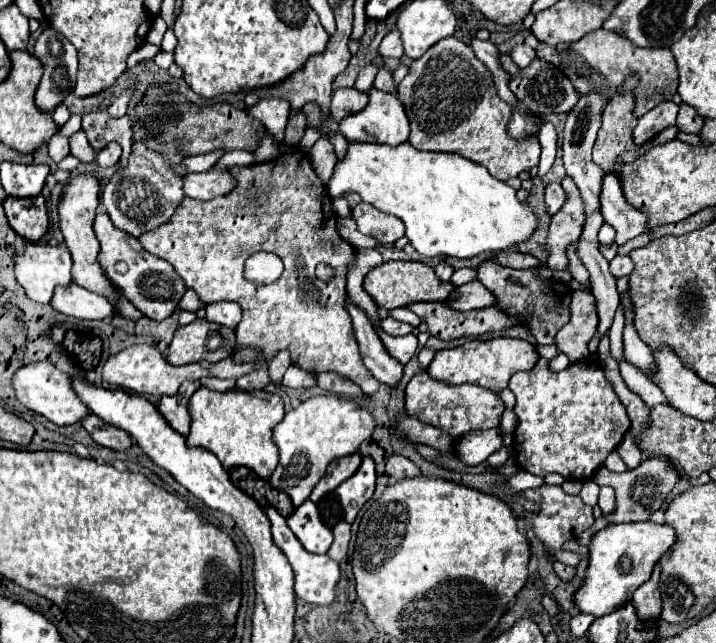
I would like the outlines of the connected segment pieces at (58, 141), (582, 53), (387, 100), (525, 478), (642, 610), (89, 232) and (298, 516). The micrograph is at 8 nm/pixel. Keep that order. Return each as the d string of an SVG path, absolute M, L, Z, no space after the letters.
M55 133L51 139L49 139L49 157L55 161L55 163L59 163L61 159L65 159L67 157L67 153L69 153L69 141L67 141L67 137L61 137L59 133Z
M593 31L591 35L585 35L585 39L579 39L577 43L565 43L563 51L559 47L549 47L545 43L539 43L537 57L545 59L547 63L553 63L559 69L565 69L565 75L571 79L573 87L579 95L589 95L593 91L599 91L607 103L613 99L621 83L627 79L627 75L635 73L639 77L637 89L635 89L635 117L643 117L647 111L651 111L655 105L663 101L671 101L677 93L677 63L673 59L673 53L669 49L641 49L629 43L623 35L613 31Z
M371 89L369 105L351 117L345 117L339 123L339 131L349 143L355 143L355 141L357 143L385 143L385 145L397 147L399 143L405 143L409 139L409 119L403 111L401 101L397 99L397 95L383 93L379 89Z
M519 471L515 477L511 477L511 479L505 481L505 485L507 485L511 491L537 489L537 487L541 487L543 483L545 483L543 477L535 477L535 475L531 475L531 473L527 473L527 471Z
M661 563L655 565L653 575L647 583L643 583L635 593L633 593L633 603L637 607L637 613L649 621L651 617L661 615L661 595L659 595L659 575L661 575Z
M79 175L79 177L71 179L71 183L65 187L63 199L59 203L59 227L65 237L67 247L71 251L71 257L73 257L73 271L71 271L73 283L107 297L113 303L115 313L119 313L119 309L117 309L119 297L115 293L115 287L111 285L111 281L107 279L107 275L101 271L101 267L97 263L99 241L93 233L93 219L95 219L97 205L99 205L99 181L95 177L87 177L87 175Z
M309 499L295 509L295 513L287 519L287 525L311 553L325 553L333 543L331 529L321 521L317 505Z

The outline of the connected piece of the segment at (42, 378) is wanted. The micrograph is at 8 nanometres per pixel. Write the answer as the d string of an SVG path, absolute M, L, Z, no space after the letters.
M47 361L21 367L13 377L13 387L15 387L19 403L23 403L27 409L43 415L45 419L49 419L55 425L73 425L89 413L87 405L79 399L79 395L71 387L71 377Z

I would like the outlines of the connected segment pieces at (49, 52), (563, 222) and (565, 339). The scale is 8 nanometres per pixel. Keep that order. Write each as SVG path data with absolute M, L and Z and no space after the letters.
M47 27L37 39L33 55L43 65L43 77L35 93L35 105L41 107L43 113L51 113L75 87L77 51L63 35L59 35L59 31Z
M569 177L563 179L563 189L567 191L567 203L565 207L561 207L559 213L551 217L551 227L549 227L549 237L547 237L547 247L551 249L547 267L551 271L567 269L565 247L579 239L583 231L583 219L585 219L583 201L579 199L579 189Z
M575 291L571 301L571 321L557 333L557 347L569 357L571 363L587 359L587 343L597 331L595 299L587 291Z

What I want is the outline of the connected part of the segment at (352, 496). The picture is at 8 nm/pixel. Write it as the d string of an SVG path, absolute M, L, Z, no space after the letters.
M363 457L359 471L337 487L337 495L343 507L345 519L349 523L355 521L359 509L373 497L373 489L375 489L375 463L371 457Z

